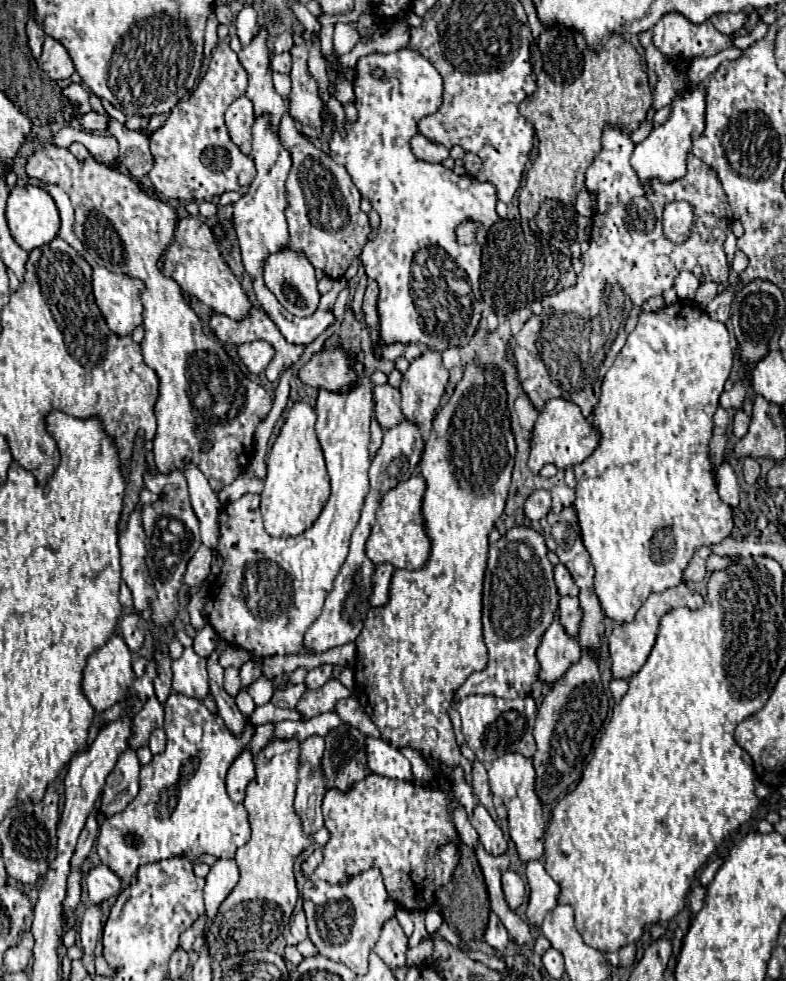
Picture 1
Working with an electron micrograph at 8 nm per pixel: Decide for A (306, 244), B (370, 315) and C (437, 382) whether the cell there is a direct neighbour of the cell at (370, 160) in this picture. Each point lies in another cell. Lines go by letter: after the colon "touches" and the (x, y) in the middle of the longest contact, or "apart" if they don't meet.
A: touches (348, 173)
B: touches (376, 301)
C: touches (433, 350)

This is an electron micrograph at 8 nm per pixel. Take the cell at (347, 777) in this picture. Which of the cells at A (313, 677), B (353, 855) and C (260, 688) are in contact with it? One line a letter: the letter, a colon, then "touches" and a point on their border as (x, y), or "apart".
A: apart
B: touches (351, 785)
C: apart

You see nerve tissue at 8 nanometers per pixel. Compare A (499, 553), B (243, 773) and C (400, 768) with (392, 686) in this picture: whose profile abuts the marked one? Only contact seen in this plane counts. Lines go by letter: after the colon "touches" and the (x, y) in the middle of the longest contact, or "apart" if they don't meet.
A: touches (481, 628)
B: apart
C: touches (390, 743)

